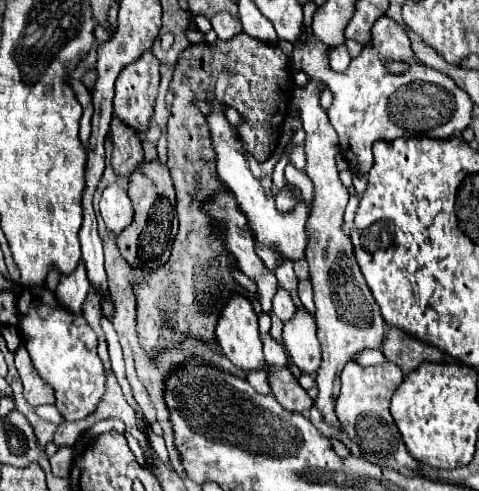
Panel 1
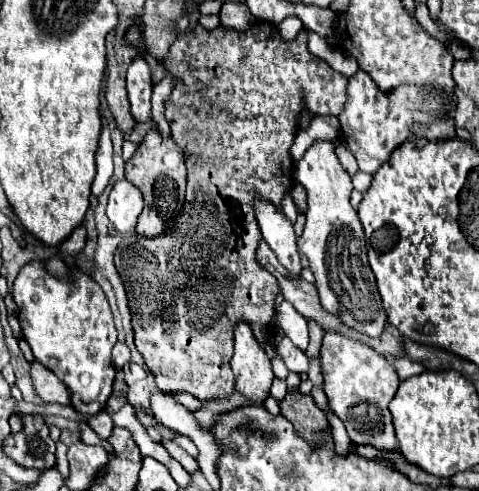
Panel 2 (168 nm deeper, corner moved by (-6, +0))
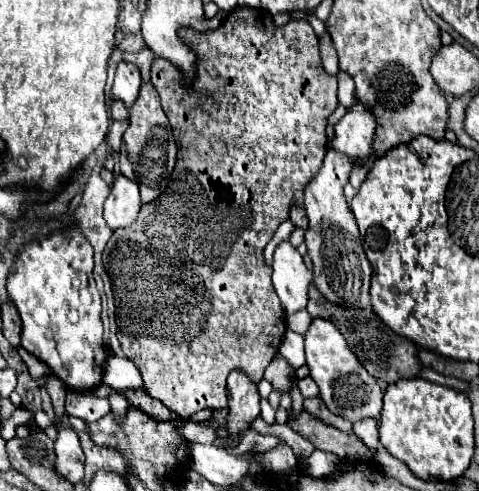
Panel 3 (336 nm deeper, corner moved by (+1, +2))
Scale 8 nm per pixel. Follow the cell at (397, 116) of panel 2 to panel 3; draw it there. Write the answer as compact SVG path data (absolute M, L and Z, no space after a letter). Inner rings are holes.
M354 102L352 110L344 114L344 118L334 126L334 138L330 148L342 154L348 154L354 160L368 162L372 160L372 134L374 134L374 118L368 114L360 102Z

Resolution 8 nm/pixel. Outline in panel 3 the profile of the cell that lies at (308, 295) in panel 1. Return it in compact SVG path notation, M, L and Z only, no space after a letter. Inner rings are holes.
M312 318L308 330L304 332L304 348L306 348L306 366L310 368L310 376L314 378L314 382L320 386L320 398L326 402L328 410L334 412L338 410L338 414L350 422L356 422L356 420L362 420L362 418L376 418L380 416L380 410L382 410L382 392L380 392L380 386L376 382L376 378L372 378L364 366L358 362L358 358L350 352L344 336L336 330L336 326L332 326L330 320L324 320L324 318Z

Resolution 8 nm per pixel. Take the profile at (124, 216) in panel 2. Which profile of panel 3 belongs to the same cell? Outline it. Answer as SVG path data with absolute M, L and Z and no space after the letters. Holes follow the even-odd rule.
M118 176L104 204L104 218L112 230L124 228L136 220L140 206L142 202L136 182L126 176Z

